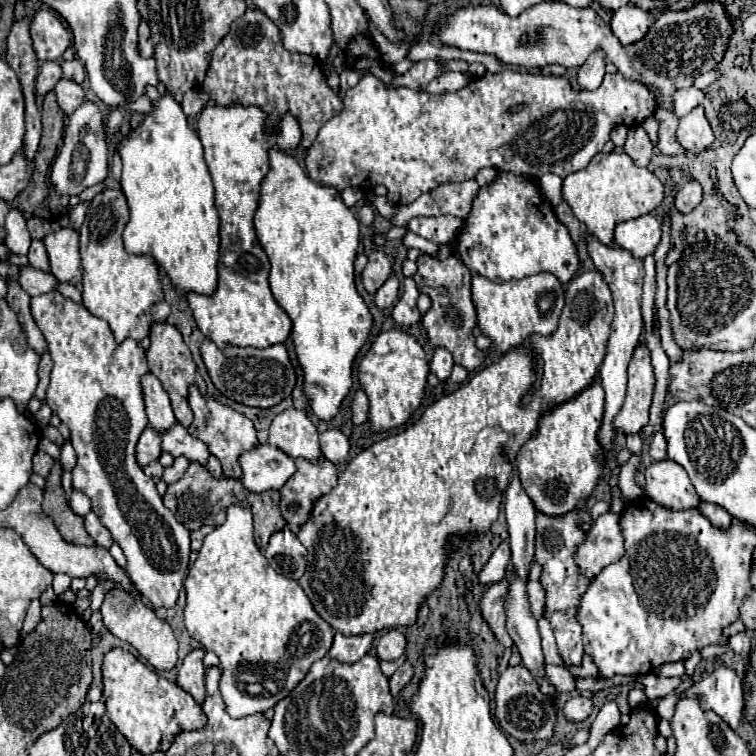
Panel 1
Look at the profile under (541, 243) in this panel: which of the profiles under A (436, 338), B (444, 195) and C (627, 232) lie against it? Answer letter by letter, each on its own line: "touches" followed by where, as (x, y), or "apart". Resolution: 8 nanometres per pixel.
A: touches (463, 263)
B: touches (472, 202)
C: apart

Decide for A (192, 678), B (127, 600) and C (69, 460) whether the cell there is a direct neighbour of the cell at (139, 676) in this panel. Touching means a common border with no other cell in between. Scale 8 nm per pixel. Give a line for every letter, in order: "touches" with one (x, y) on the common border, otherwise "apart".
A: touches (187, 692)
B: touches (153, 669)
C: apart

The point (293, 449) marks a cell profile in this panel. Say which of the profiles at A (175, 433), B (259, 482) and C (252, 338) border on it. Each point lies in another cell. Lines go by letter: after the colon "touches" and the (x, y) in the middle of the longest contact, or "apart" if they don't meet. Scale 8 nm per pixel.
A: apart
B: touches (279, 449)
C: apart

